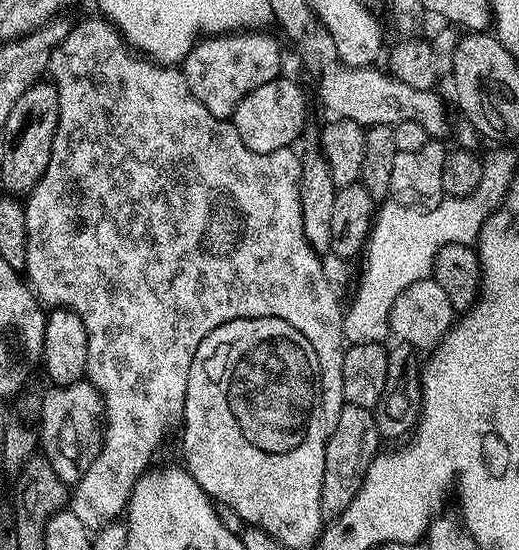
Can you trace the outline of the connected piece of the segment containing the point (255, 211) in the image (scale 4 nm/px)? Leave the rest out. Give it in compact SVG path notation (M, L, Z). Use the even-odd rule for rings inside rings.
M99 18L100 20L84 20L81 24L73 23L68 29L66 38L54 50L52 62L50 65L50 80L55 84L58 90L58 106L60 113L58 114L58 130L54 138L54 150L50 154L50 166L46 170L46 174L42 174L42 178L33 186L31 192L27 193L26 203L24 204L24 213L26 214L26 262L23 271L26 273L27 283L33 292L45 305L55 306L58 308L70 308L78 314L78 318L82 318L82 322L86 326L86 334L88 335L88 371L87 379L100 392L100 397L104 399L104 443L100 449L100 453L94 458L94 462L90 462L90 470L86 470L86 474L82 474L82 478L71 489L70 492L70 510L74 514L78 514L78 522L82 522L85 528L89 530L99 530L105 524L113 523L117 519L116 516L125 511L129 500L132 499L132 492L136 488L136 482L141 476L145 475L146 467L144 463L151 458L156 452L156 447L167 438L168 435L175 433L181 427L184 418L184 399L186 398L186 382L190 378L190 362L194 362L194 354L198 350L198 346L202 346L202 342L211 332L218 330L218 326L222 326L226 322L234 322L242 318L278 318L282 322L289 324L296 316L300 316L300 308L316 308L316 300L318 294L324 294L324 283L326 286L334 286L333 281L329 279L324 272L324 268L320 265L321 257L308 244L308 239L304 237L302 230L302 206L300 205L300 177L302 175L301 157L295 156L292 148L283 148L282 150L274 150L273 152L255 152L246 146L246 142L242 142L242 138L238 138L238 130L232 125L231 119L220 120L214 114L210 114L210 110L206 110L206 106L202 106L202 102L198 102L198 98L194 98L194 94L190 90L190 86L186 82L183 71L179 67L169 66L159 63L151 58L141 58L134 54L127 40L120 35L119 28L107 18Z

